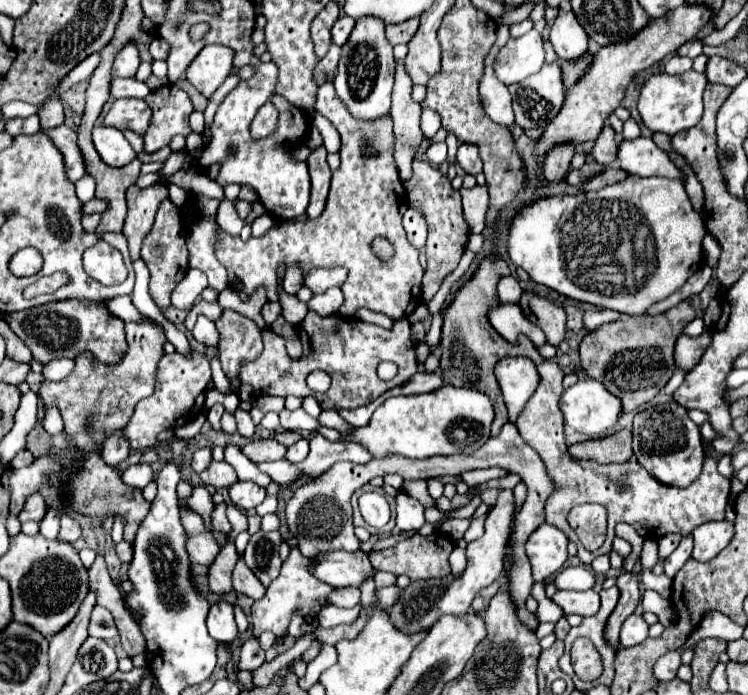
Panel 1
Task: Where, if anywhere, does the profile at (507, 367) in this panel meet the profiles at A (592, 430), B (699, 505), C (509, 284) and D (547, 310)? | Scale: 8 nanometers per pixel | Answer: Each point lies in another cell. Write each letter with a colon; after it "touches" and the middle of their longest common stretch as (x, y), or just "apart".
A: apart
B: touches (532, 394)
C: apart
D: apart

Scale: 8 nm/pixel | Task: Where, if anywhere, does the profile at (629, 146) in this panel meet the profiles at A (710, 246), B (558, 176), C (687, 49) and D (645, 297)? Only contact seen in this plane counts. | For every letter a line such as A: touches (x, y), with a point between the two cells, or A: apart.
A: apart
B: apart
C: apart
D: touches (655, 175)

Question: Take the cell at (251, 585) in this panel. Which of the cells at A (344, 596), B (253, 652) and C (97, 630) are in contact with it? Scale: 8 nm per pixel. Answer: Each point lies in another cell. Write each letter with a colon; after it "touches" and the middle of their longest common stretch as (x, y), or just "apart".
A: apart
B: apart
C: apart

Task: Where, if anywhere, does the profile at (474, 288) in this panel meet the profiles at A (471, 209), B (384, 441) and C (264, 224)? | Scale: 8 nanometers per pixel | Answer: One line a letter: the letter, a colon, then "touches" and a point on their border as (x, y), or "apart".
A: apart
B: touches (484, 393)
C: apart

